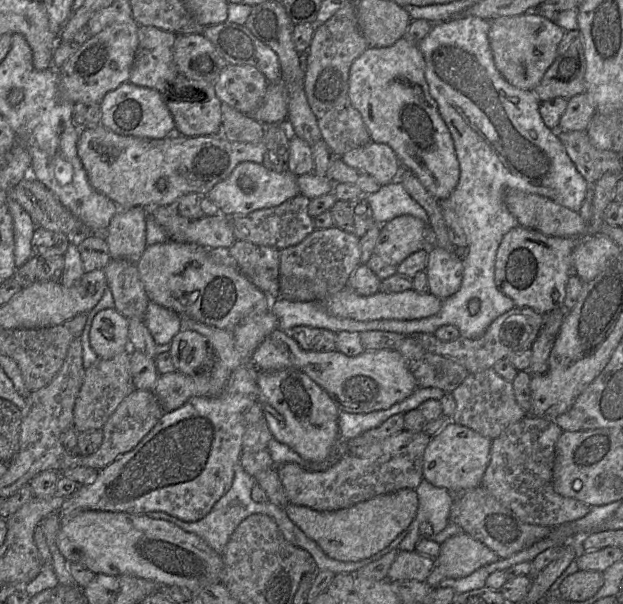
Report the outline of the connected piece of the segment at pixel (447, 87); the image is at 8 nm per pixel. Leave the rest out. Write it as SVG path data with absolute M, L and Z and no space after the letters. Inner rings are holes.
M475 16L433 23L429 33L417 44L425 61L424 77L429 94L436 102L438 112L451 135L459 162L458 184L450 196L451 207L467 239L467 254L463 261L463 279L459 290L443 300L438 313L416 320L356 321L330 315L319 302L292 302L278 298L272 300L269 310L277 317L279 330L288 332L296 326L307 326L333 333L386 331L409 336L415 333L434 334L439 327L452 325L458 328L460 336L474 339L480 337L495 319L515 307L513 300L504 295L495 282L498 247L504 235L519 226L504 202L505 191L517 189L542 195L574 212L579 212L590 185L567 155L557 132L544 125L539 114L541 102L534 92L510 85L496 69L488 42L489 24L490 21ZM473 299L480 302L480 309L476 315L471 315L468 310L468 303Z

